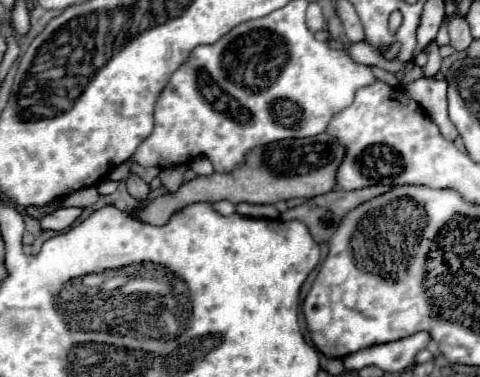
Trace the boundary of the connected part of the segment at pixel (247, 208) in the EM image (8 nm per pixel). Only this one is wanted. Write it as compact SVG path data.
M240 203L236 205L236 211L244 217L260 217L260 219L276 219L280 213L274 205L248 205Z

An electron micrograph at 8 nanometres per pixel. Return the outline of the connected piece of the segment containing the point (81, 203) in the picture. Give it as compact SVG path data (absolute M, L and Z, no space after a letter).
M86 187L86 189L80 189L72 195L68 195L64 201L62 201L62 207L80 207L80 209L86 209L86 207L92 207L96 201L98 201L98 191L96 187Z

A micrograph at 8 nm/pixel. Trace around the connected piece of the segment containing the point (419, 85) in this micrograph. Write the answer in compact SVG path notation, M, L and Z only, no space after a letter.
M418 79L406 85L410 95L424 107L424 111L430 115L430 119L438 125L440 133L454 141L458 137L458 131L454 123L448 117L448 103L446 103L446 81L436 79Z

